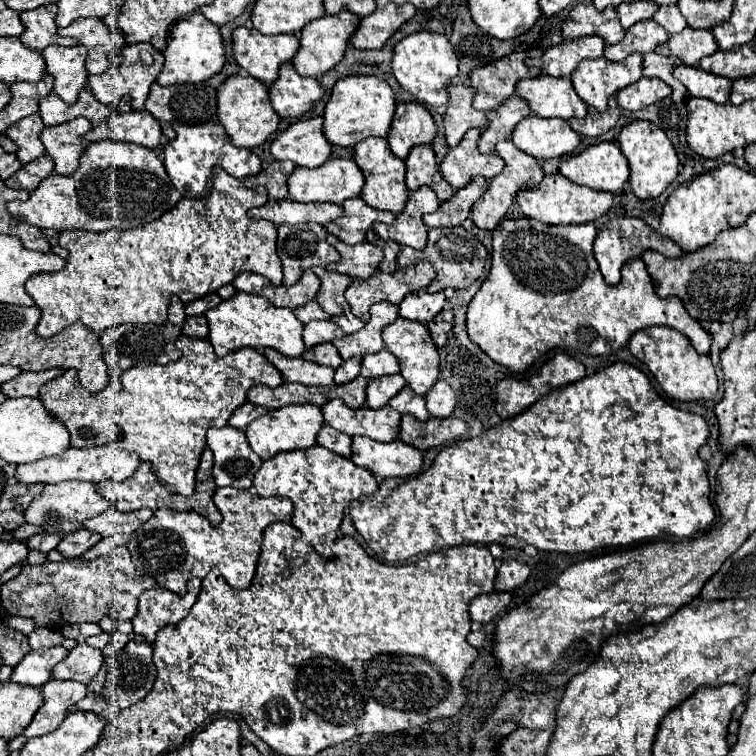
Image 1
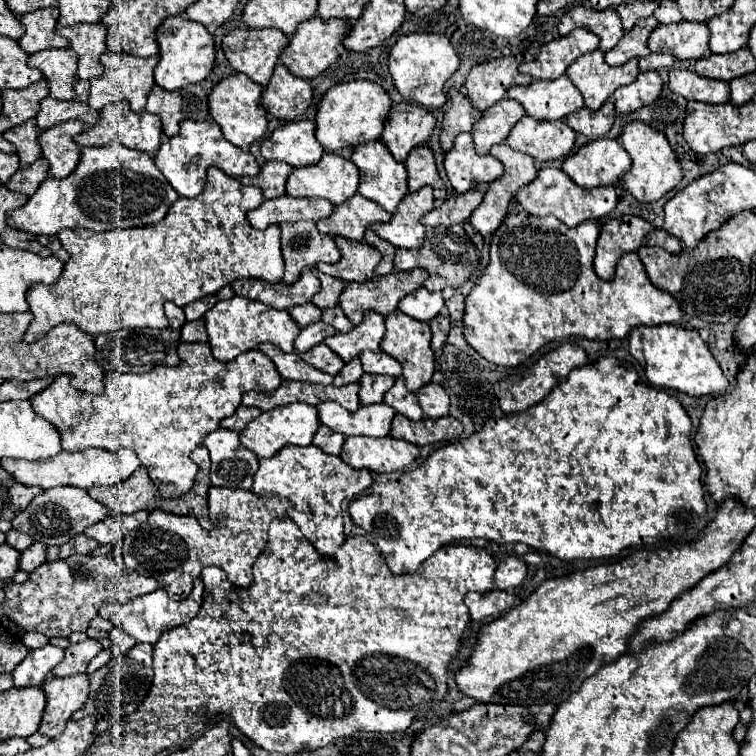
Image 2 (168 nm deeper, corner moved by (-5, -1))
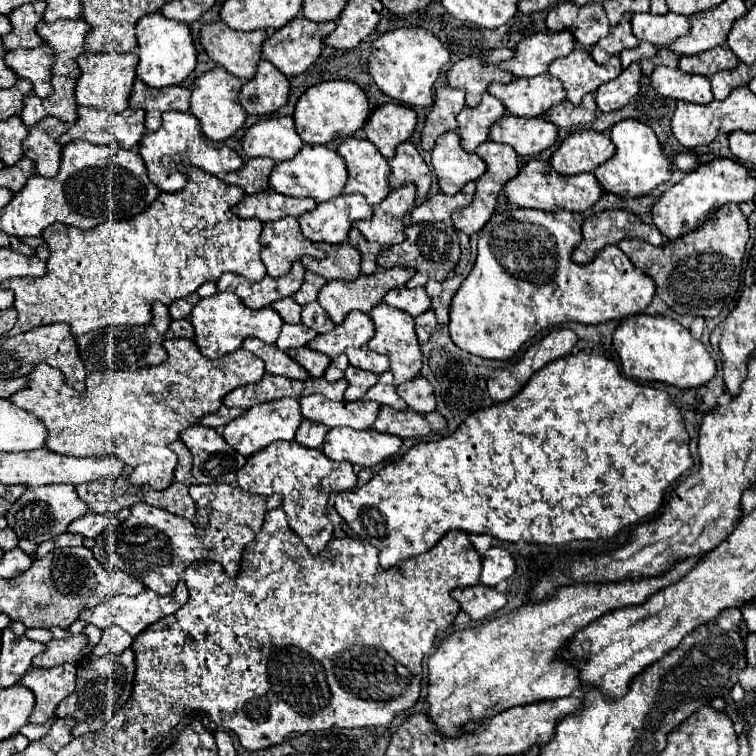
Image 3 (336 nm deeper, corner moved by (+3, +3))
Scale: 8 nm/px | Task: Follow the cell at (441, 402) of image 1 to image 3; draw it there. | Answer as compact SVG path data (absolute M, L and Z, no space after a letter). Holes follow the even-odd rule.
M416 376L414 380L400 384L396 390L398 390L398 396L408 404L410 410L432 412L436 408L434 388L424 376Z

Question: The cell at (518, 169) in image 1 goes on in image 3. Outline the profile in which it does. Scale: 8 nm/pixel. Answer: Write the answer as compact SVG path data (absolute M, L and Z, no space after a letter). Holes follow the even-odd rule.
M482 142L476 150L476 154L486 162L488 170L484 172L484 176L480 176L476 180L476 194L474 194L474 202L472 206L466 206L466 208L458 208L454 210L452 214L452 220L454 220L454 226L458 230L462 230L464 234L476 234L484 228L484 224L490 220L490 216L494 214L494 208L496 208L496 200L498 200L498 194L502 190L502 186L514 178L518 174L518 168L520 168L520 160L518 160L518 154L512 150L512 146L506 146L506 144L500 144L500 142Z

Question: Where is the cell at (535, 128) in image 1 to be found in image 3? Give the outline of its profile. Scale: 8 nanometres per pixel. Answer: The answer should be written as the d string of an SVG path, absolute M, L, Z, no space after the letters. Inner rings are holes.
M506 114L490 128L490 140L510 144L520 156L534 156L550 148L558 138L558 128L546 118L518 118Z

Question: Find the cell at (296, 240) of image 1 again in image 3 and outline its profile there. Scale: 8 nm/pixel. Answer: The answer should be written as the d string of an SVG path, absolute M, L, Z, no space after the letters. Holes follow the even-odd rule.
M286 216L276 222L266 222L262 236L262 262L268 268L268 276L280 278L290 272L290 266L294 260L302 256L312 256L322 260L326 254L324 250L316 248L312 240L308 240L294 216Z

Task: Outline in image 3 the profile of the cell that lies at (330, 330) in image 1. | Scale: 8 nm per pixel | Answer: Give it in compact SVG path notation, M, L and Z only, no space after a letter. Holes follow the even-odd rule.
M284 324L282 334L276 340L276 346L280 350L290 350L290 348L300 348L306 346L312 338L316 338L316 330L304 326L304 324Z

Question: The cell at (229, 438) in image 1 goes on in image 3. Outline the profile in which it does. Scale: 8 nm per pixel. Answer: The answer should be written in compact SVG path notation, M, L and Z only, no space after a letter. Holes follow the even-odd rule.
M194 424L180 434L180 440L190 448L194 456L192 476L198 484L236 484L236 472L246 464L246 456L240 456L214 428Z

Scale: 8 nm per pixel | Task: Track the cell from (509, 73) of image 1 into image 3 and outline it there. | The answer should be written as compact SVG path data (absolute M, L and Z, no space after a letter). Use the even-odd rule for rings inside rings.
M504 47L464 57L448 70L448 84L466 92L466 106L478 106L492 82L508 84L512 80L512 74L500 70L499 64L513 56L514 50Z

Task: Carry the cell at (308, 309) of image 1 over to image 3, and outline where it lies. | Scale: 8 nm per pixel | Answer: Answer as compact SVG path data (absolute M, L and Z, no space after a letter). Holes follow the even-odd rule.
M282 298L282 300L276 300L272 304L272 308L282 316L284 322L288 324L298 324L300 322L300 312L302 312L302 306L298 302L294 302L292 298Z

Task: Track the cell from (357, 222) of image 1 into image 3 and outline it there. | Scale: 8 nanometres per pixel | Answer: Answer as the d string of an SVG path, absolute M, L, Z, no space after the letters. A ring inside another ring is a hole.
M340 194L298 218L302 234L312 242L342 244L356 220L372 218L372 206L362 194Z

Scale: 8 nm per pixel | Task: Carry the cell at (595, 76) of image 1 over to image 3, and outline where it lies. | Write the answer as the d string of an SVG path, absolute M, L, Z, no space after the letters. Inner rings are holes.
M576 48L568 56L554 60L548 72L564 84L566 98L578 106L584 94L596 92L600 84L614 80L622 72L622 64L620 56L612 56L608 64L600 66L594 62L594 58L590 58L586 48Z

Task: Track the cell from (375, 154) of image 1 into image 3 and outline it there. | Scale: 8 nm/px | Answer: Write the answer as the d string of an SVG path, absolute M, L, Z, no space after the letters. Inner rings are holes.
M348 138L340 144L338 154L346 160L348 182L346 194L362 194L370 206L376 206L390 194L390 166L378 154L378 148L364 138Z

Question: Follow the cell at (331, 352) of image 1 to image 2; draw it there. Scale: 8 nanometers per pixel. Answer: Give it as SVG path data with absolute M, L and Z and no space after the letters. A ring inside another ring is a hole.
M326 344L314 346L312 350L300 354L300 358L302 358L304 362L308 362L310 366L314 366L314 368L318 368L320 372L326 372L326 374L330 374L330 376L336 376L336 374L342 370L342 366L344 366L342 358L338 358L338 354L334 354Z

